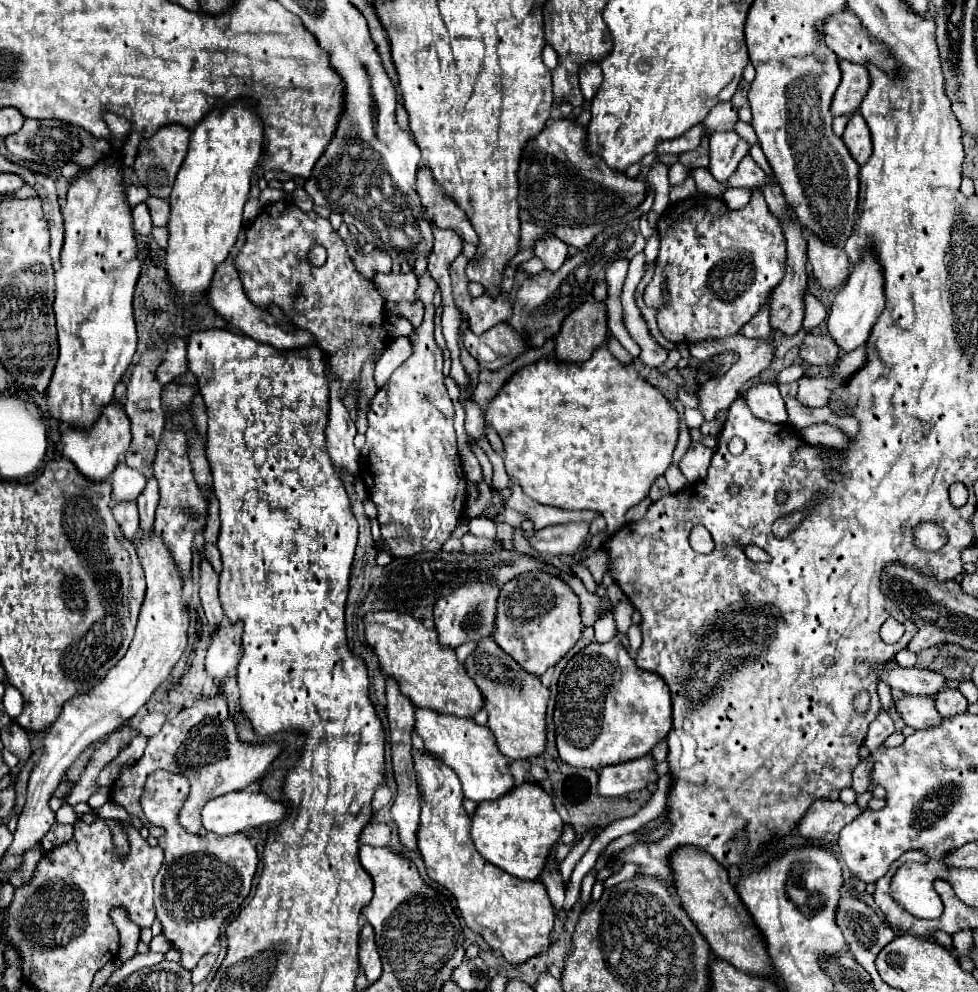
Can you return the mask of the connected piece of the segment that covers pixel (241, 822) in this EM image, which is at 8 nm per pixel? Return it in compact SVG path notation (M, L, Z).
M230 792L230 794L224 794L224 796L218 796L218 798L212 798L204 810L202 810L202 822L204 822L204 828L208 832L214 832L214 834L220 834L220 836L228 836L228 834L238 834L238 832L244 832L248 828L258 828L262 824L268 824L268 822L276 822L276 820L282 820L284 816L284 806L282 802L274 802L270 800L266 794L262 792Z

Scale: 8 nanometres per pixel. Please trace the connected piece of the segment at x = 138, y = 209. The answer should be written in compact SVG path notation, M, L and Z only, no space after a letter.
M146 202L136 204L136 206L132 208L132 216L134 216L134 228L136 228L136 232L142 234L142 236L148 236L148 234L152 232L152 228L154 228L154 224L152 224L152 220L150 220L148 204L146 204Z

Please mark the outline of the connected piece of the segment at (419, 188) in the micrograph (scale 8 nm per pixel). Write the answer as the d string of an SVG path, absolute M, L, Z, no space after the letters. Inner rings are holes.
M420 166L416 174L416 192L424 208L424 220L428 220L436 228L444 228L444 230L450 228L466 242L476 244L476 232L468 224L468 220L464 220L464 214L460 212L460 208L456 208L452 200L444 200L440 192L432 188L432 174L424 166Z

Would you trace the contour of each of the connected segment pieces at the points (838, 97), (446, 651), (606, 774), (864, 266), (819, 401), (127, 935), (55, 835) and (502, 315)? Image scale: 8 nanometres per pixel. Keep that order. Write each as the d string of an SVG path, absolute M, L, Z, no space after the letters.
M840 60L842 82L832 100L832 116L850 116L856 112L870 88L870 76L864 66L856 66L852 62Z
M394 610L370 612L366 614L364 624L366 640L370 646L374 646L384 676L394 676L402 694L406 694L418 708L464 718L472 718L484 708L480 688L468 676L466 666L458 662L454 648L444 648L438 642L438 632L434 628L426 628L414 616Z
M652 754L638 760L606 766L600 770L598 792L604 796L626 796L634 790L644 790L650 782L658 780L654 766L656 760Z
M868 250L862 256L862 260L854 266L854 272L850 274L846 286L836 294L832 310L828 314L828 332L844 352L852 352L866 344L872 332L872 326L876 324L878 316L884 310L882 282L884 280L880 276L880 266L876 264L876 256L872 256L872 252Z
M802 376L798 380L800 388L796 394L796 400L808 408L822 408L828 402L828 396L832 394L832 388L838 388L844 384L844 380L828 380L828 378L810 378Z
M112 908L112 922L116 924L118 932L120 932L120 954L118 958L122 962L126 962L128 958L132 958L136 954L136 944L138 944L138 934L140 928L128 918L124 908Z
M54 824L48 832L48 836L44 836L44 844L42 844L42 850L44 852L50 852L58 846L62 846L64 842L68 842L72 838L72 824Z
M464 254L456 256L454 264L450 266L450 276L452 276L452 296L454 304L468 316L470 330L476 332L478 336L490 330L492 326L506 322L512 316L512 304L508 294L500 294L498 298L490 296L478 296L470 298L468 294L468 278L464 274L464 268L468 264L468 258Z

